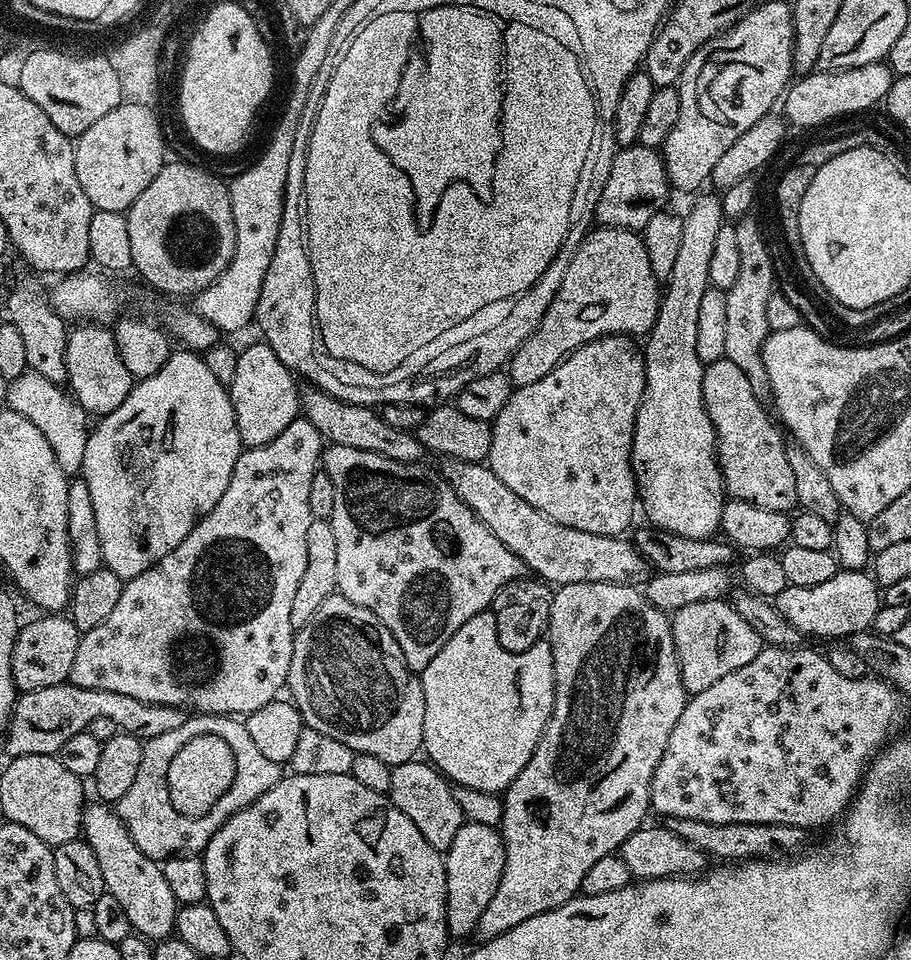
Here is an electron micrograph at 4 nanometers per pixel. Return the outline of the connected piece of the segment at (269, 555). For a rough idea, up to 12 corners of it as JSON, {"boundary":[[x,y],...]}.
{"boundary":[[297,418],[81,635],[71,684],[247,718],[288,683]]}

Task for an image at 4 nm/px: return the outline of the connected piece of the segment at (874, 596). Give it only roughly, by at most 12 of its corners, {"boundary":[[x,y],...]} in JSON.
{"boundary":[[867,571],[789,584],[777,610],[805,637],[869,631],[882,589]]}

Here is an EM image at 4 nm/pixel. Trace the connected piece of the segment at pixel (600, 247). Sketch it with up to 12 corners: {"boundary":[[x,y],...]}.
{"boundary":[[596,226],[508,360],[516,388],[660,313],[644,238]]}

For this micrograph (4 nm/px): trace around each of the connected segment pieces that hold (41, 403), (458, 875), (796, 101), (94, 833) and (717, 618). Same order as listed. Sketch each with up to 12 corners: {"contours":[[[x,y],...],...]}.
{"contours":[[[24,371],[7,407],[30,418],[69,478],[84,467],[90,417],[61,385]],[[466,822],[444,856],[449,937],[471,937],[504,869],[496,828]],[[887,63],[801,75],[782,116],[816,128],[887,97]],[[103,802],[84,810],[82,836],[133,933],[176,930],[163,867],[138,850]],[[727,599],[670,619],[684,690],[758,658],[760,635]]]}

